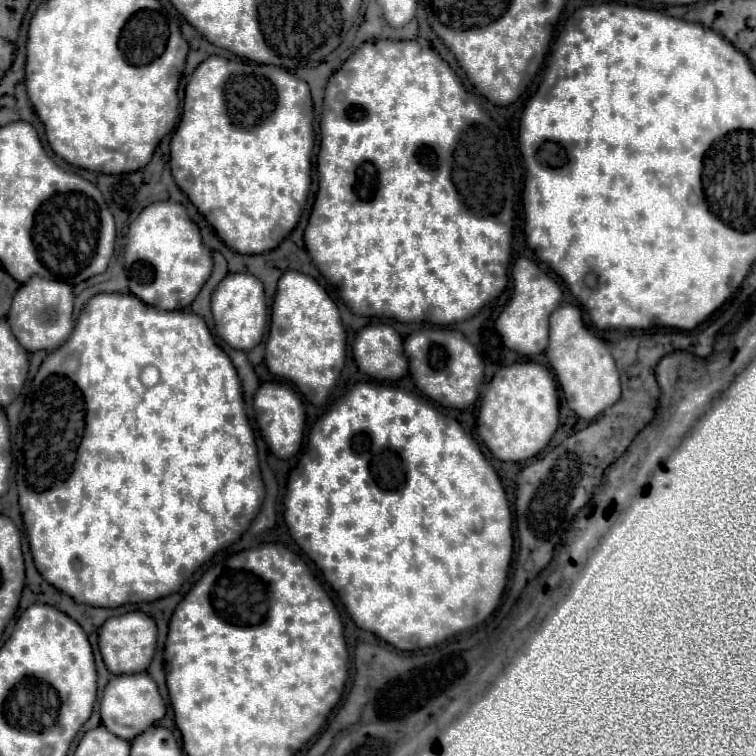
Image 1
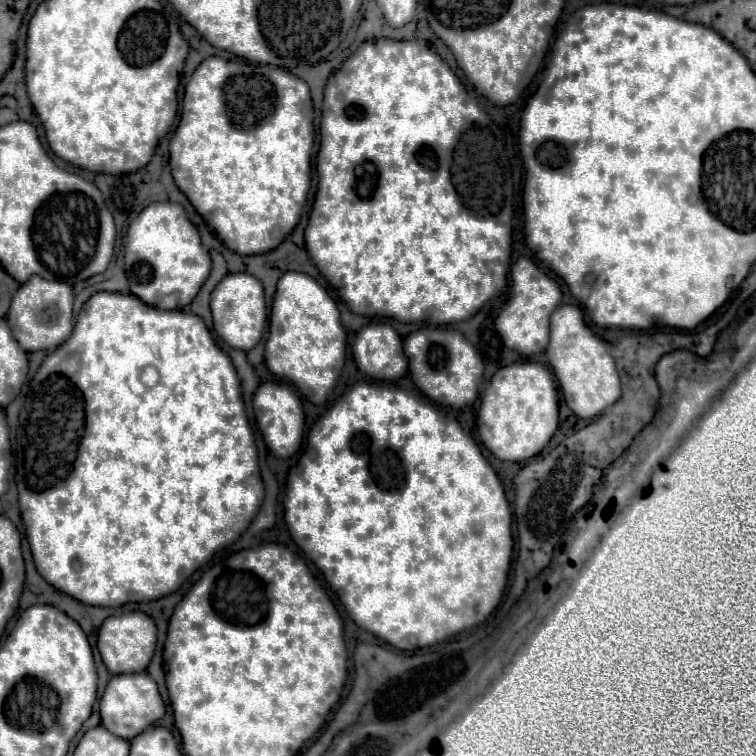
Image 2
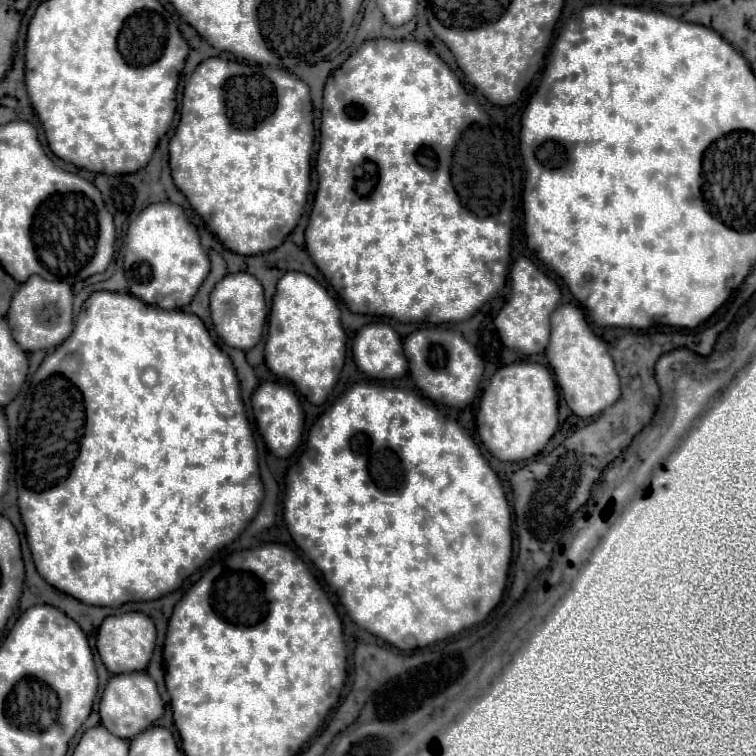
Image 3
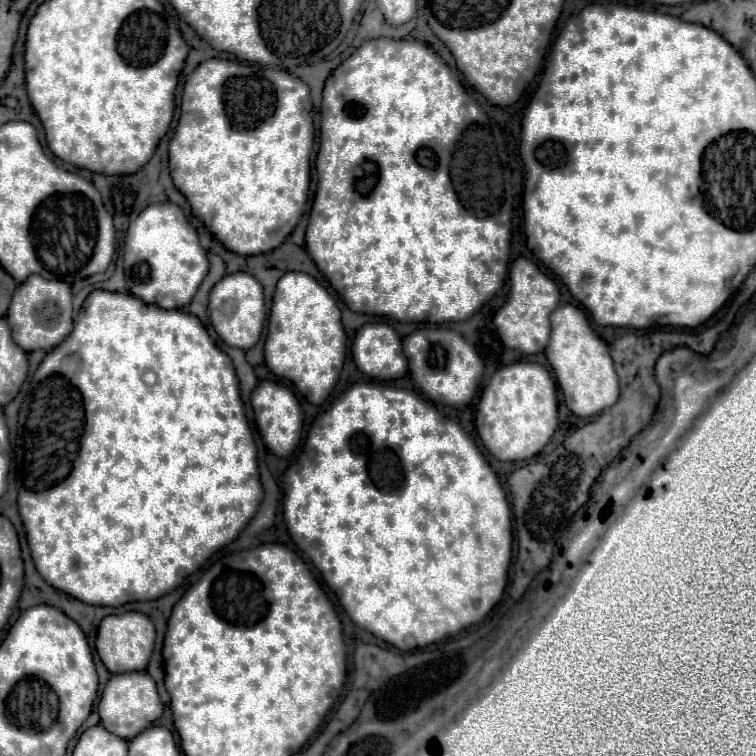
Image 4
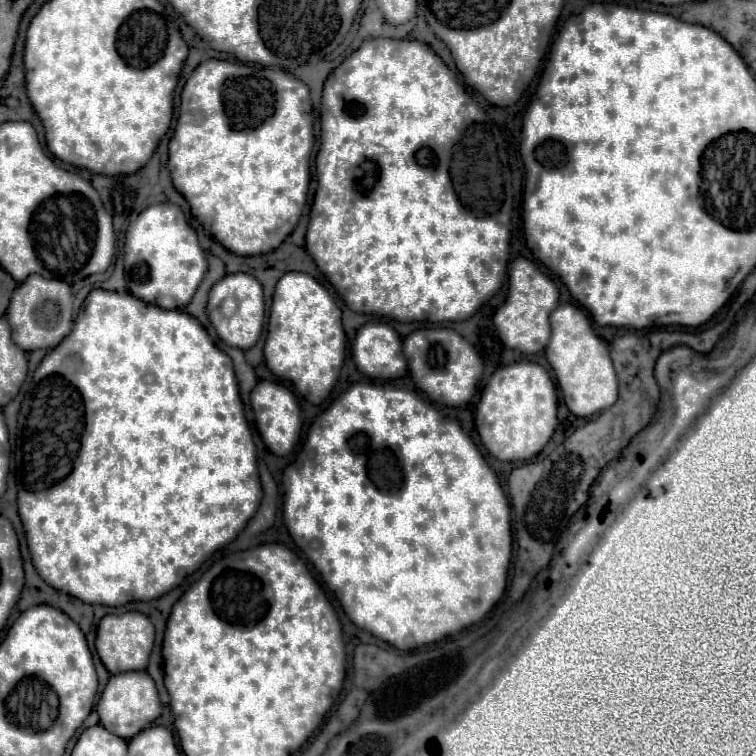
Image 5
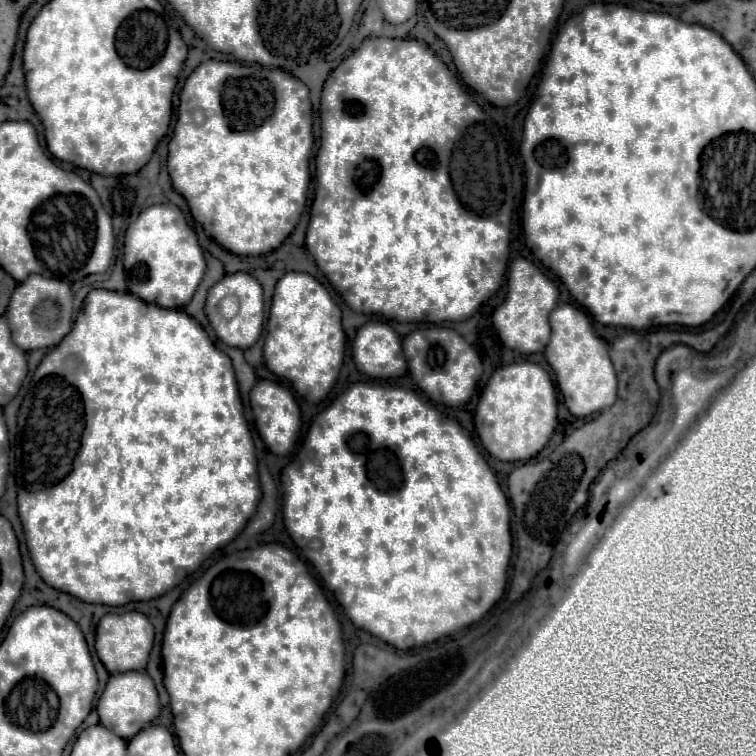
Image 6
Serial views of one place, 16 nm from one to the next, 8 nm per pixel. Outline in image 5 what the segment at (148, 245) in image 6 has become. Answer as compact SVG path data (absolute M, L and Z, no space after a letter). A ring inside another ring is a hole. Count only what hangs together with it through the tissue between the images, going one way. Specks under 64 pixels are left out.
M154 204L140 212L124 238L124 270L134 296L160 308L184 308L204 278L208 264L194 228L176 204Z

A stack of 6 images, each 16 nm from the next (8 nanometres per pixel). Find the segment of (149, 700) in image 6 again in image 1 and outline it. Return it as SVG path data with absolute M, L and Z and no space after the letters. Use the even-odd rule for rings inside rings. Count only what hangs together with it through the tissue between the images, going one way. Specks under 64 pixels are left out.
M148 672L140 674L124 674L124 676L112 676L108 682L102 702L100 702L100 716L102 724L116 736L124 740L136 738L140 732L144 732L148 726L152 726L156 720L160 720L166 714L164 700L158 692L156 682L148 676Z

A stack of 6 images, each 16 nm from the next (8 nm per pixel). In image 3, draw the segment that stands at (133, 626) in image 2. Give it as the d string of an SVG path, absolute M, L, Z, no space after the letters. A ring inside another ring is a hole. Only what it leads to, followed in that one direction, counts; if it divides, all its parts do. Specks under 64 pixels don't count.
M126 612L119 615L106 616L98 628L96 648L98 654L112 674L120 672L142 672L146 670L152 650L156 642L156 628L154 622L142 612Z

